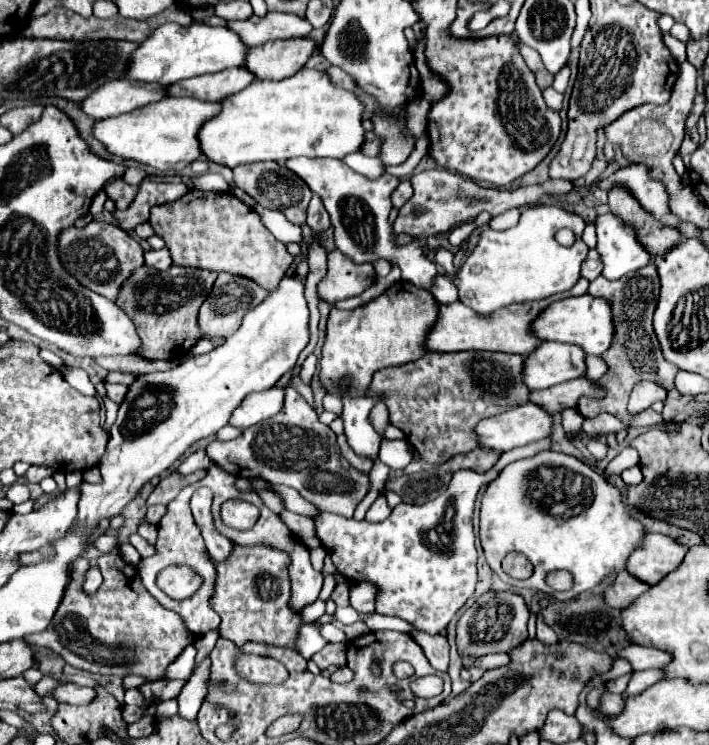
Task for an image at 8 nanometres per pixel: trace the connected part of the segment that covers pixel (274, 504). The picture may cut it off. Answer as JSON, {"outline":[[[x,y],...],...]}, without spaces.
{"outline":[[[263,490],[263,492],[255,492],[271,510],[275,510],[277,514],[283,510],[283,504],[281,504],[281,500],[279,500],[279,496],[275,494],[275,492],[271,492],[271,490]]]}

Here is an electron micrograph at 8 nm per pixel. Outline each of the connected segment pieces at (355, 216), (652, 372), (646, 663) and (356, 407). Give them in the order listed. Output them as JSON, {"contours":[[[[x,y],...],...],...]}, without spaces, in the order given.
{"contours":[[[[291,158],[287,160],[285,164],[289,170],[293,170],[295,174],[299,174],[307,184],[311,184],[311,190],[321,196],[321,200],[325,200],[325,208],[331,216],[331,226],[335,228],[335,246],[355,264],[365,264],[365,262],[375,262],[375,260],[387,260],[391,262],[393,266],[399,266],[401,272],[403,272],[403,280],[405,282],[411,282],[419,288],[429,288],[431,286],[431,280],[437,272],[437,266],[427,258],[425,254],[425,246],[419,238],[413,238],[409,244],[403,244],[399,246],[395,242],[395,232],[393,232],[393,226],[389,224],[389,210],[391,210],[391,192],[397,188],[399,184],[399,178],[391,176],[391,174],[381,174],[379,178],[371,180],[363,174],[357,174],[353,172],[349,166],[345,166],[341,160],[335,160],[335,158],[315,158],[315,160],[307,160],[307,158]]],[[[647,264],[645,268],[639,268],[619,280],[605,280],[603,276],[599,276],[597,280],[591,282],[587,294],[603,298],[611,304],[611,312],[613,312],[613,324],[615,324],[615,338],[611,348],[603,354],[603,360],[607,362],[609,370],[605,372],[605,376],[601,376],[595,384],[599,388],[603,388],[605,396],[599,400],[591,400],[589,396],[579,398],[577,410],[585,416],[585,418],[595,418],[601,412],[609,412],[613,416],[617,416],[625,426],[629,428],[641,428],[641,426],[655,426],[661,422],[661,414],[653,412],[653,410],[645,410],[641,414],[631,416],[627,412],[627,400],[631,394],[631,388],[635,382],[639,380],[653,380],[657,384],[661,384],[663,388],[675,388],[675,374],[679,368],[675,368],[675,364],[667,362],[657,336],[653,332],[653,312],[657,306],[657,298],[659,298],[659,276],[655,272],[655,264]]],[[[627,646],[627,648],[621,648],[617,652],[617,658],[623,658],[627,660],[633,670],[647,670],[647,668],[663,668],[671,656],[663,650],[657,650],[657,648],[643,648],[643,646]]],[[[341,398],[343,402],[343,424],[345,436],[349,446],[355,450],[357,456],[365,456],[369,460],[377,460],[381,436],[369,424],[369,412],[379,398]]]]}

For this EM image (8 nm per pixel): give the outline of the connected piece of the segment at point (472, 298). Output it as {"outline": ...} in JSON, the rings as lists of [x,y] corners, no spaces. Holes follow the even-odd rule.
{"outline":[[[529,206],[521,212],[519,224],[515,228],[497,232],[483,230],[481,240],[473,254],[463,262],[455,286],[459,290],[459,300],[479,314],[491,314],[497,308],[547,298],[557,292],[565,292],[575,286],[581,278],[581,262],[585,260],[589,248],[581,240],[585,222],[581,216],[571,214],[557,206]],[[561,228],[575,232],[573,246],[561,246],[555,234]]]}

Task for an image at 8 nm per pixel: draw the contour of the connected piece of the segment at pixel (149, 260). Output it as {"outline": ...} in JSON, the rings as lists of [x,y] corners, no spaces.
{"outline":[[[167,248],[161,250],[147,250],[145,252],[145,264],[157,268],[157,270],[167,270],[171,266],[171,256]]]}

